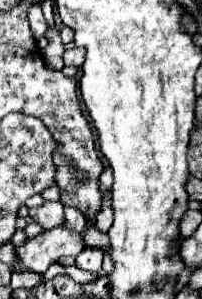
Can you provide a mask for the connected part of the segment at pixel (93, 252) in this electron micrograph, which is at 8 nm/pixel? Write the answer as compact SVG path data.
M84 249L76 257L76 267L78 269L86 269L86 271L94 271L94 273L100 273L102 271L102 257L104 257L104 253L100 249Z

